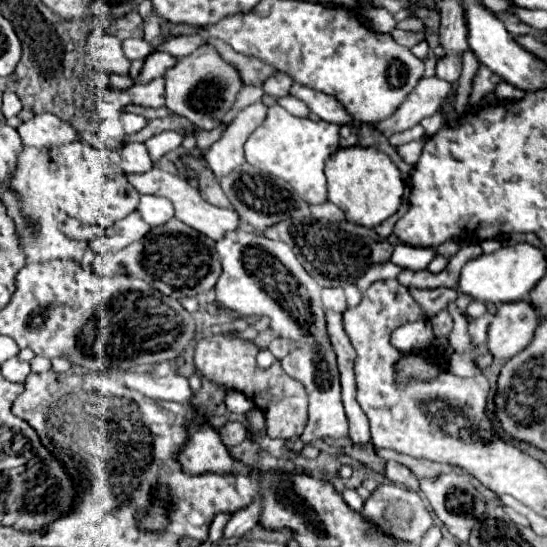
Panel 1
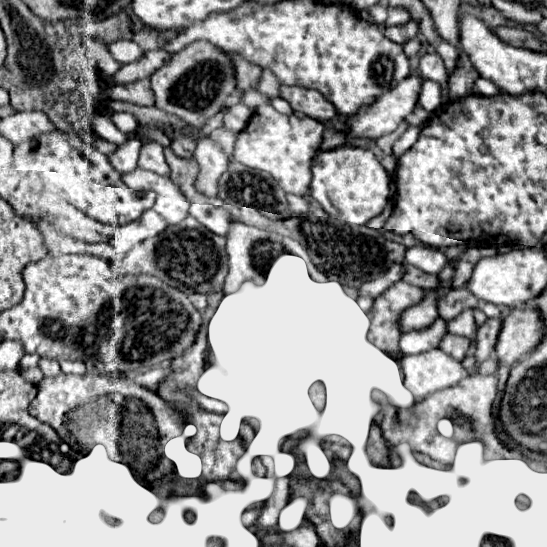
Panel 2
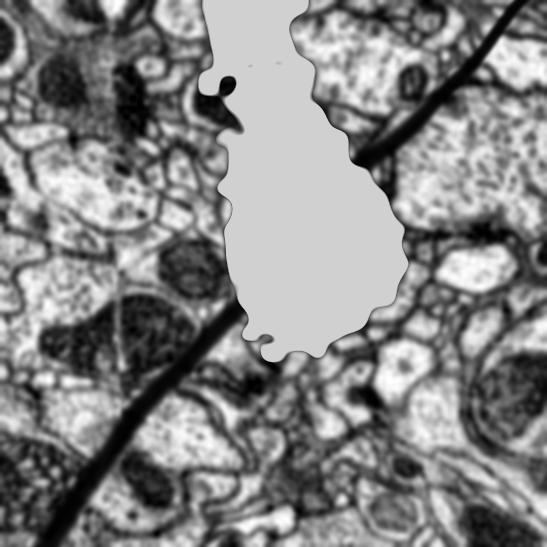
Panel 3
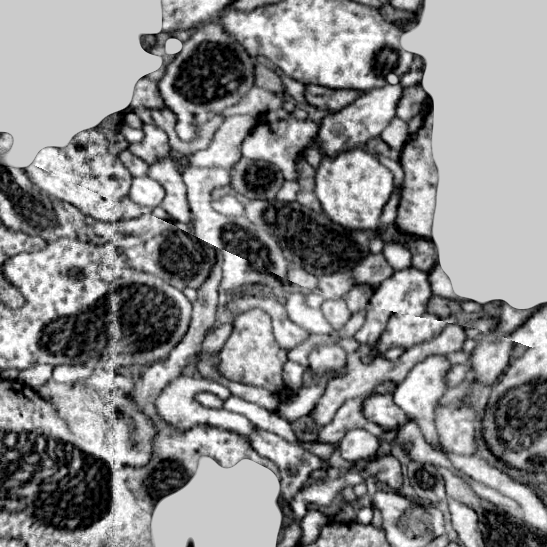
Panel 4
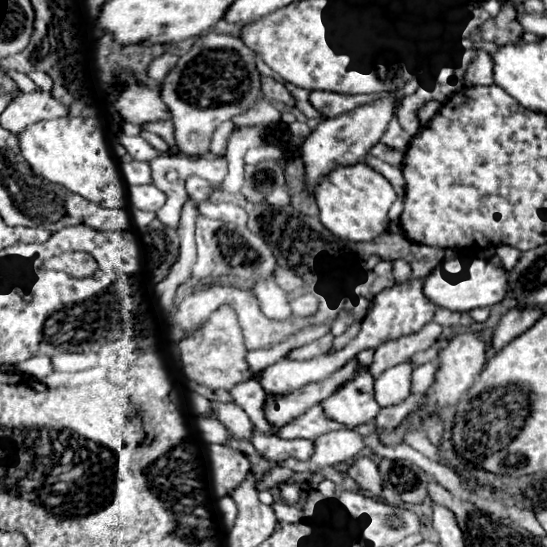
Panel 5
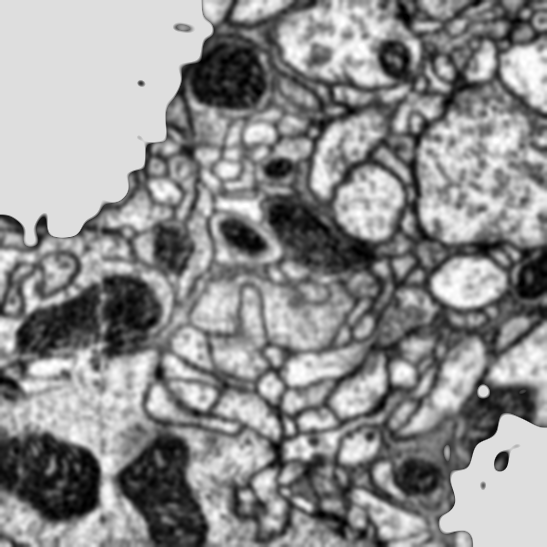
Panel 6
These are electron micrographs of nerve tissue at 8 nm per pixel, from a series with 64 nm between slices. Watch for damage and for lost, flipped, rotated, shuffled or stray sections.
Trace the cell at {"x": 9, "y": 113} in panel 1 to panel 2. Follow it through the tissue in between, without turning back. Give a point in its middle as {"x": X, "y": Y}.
{"x": 0, "y": 98}

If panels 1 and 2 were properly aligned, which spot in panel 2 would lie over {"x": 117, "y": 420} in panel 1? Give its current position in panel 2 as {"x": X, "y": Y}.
{"x": 131, "y": 421}

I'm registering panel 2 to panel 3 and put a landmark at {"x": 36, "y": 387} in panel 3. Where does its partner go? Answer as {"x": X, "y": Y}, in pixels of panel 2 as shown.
{"x": 36, "y": 376}

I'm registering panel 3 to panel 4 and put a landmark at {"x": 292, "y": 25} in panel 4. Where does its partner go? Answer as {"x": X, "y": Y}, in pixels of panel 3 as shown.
{"x": 320, "y": 43}

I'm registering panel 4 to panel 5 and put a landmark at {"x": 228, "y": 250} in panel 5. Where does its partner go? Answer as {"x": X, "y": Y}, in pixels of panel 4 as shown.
{"x": 232, "y": 241}

